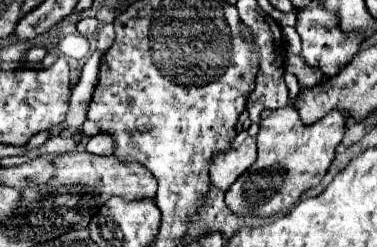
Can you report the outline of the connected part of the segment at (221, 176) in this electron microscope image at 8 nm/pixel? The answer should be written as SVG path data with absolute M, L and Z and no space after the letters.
M248 136L240 148L230 150L224 156L216 156L216 160L210 168L212 170L212 184L218 190L226 190L254 162L256 162L256 138Z

